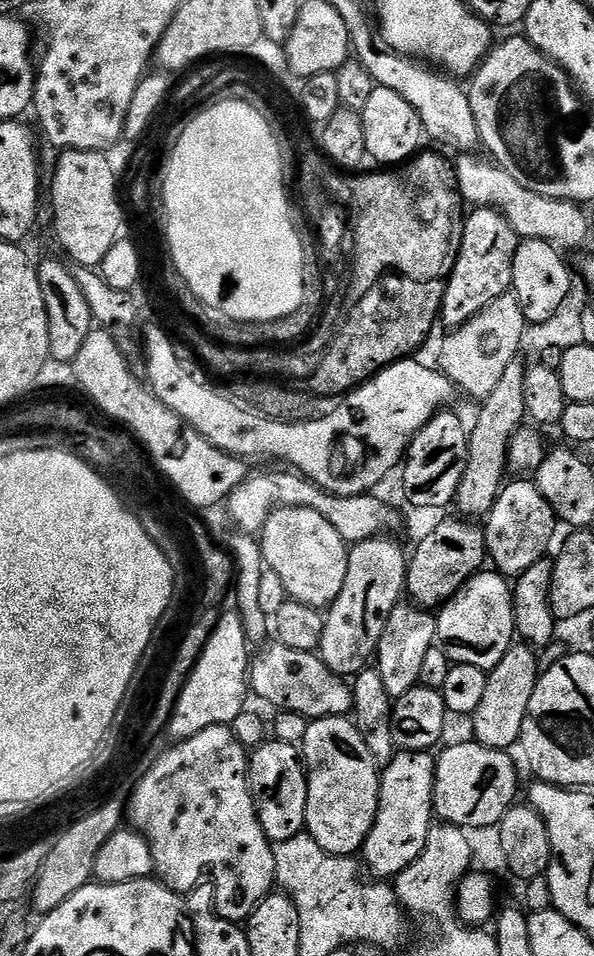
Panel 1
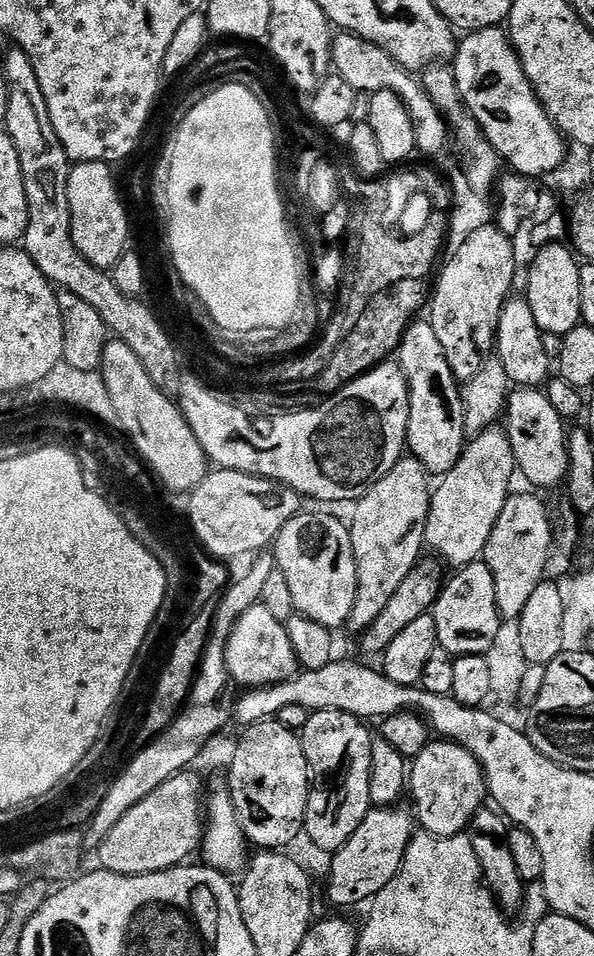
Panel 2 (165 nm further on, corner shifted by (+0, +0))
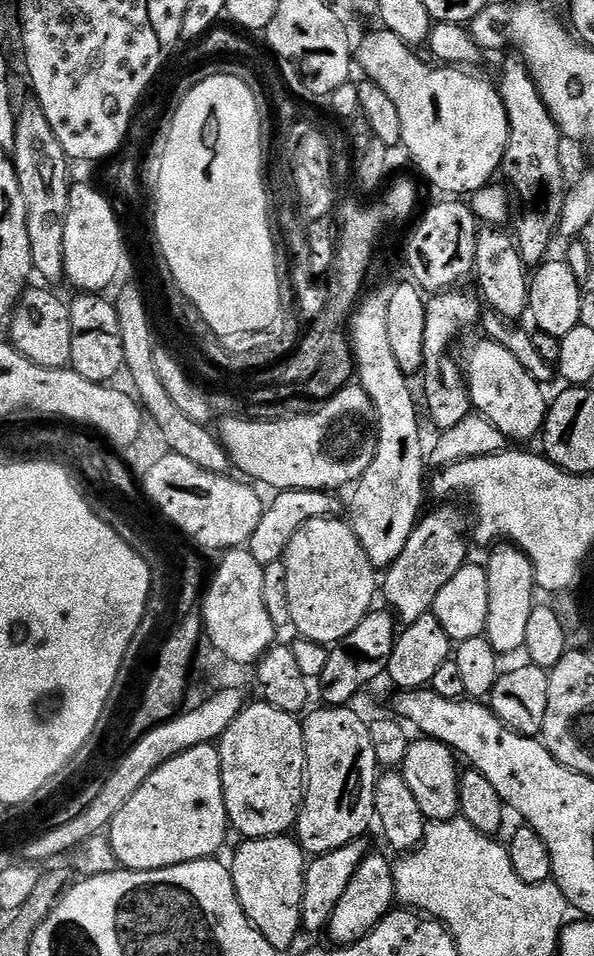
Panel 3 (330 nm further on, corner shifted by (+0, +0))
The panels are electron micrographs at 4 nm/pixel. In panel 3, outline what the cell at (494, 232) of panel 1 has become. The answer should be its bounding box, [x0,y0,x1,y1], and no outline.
[422,290,482,433]

